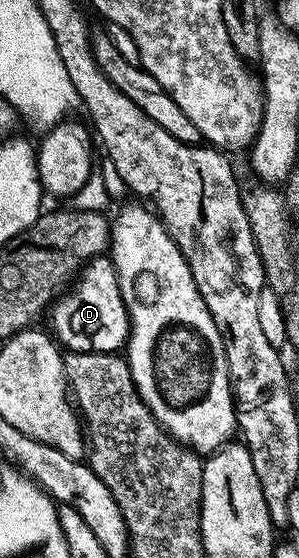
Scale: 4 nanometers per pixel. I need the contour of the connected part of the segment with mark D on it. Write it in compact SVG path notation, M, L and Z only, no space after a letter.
M110 257L87 263L81 277L52 305L50 333L60 347L76 354L113 354L122 351L131 335L131 318L121 296L119 277Z

